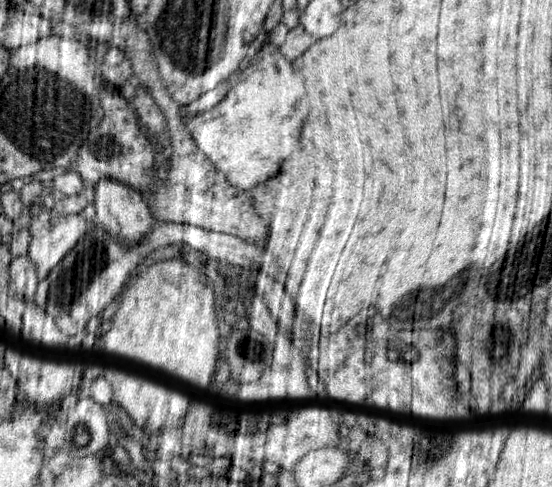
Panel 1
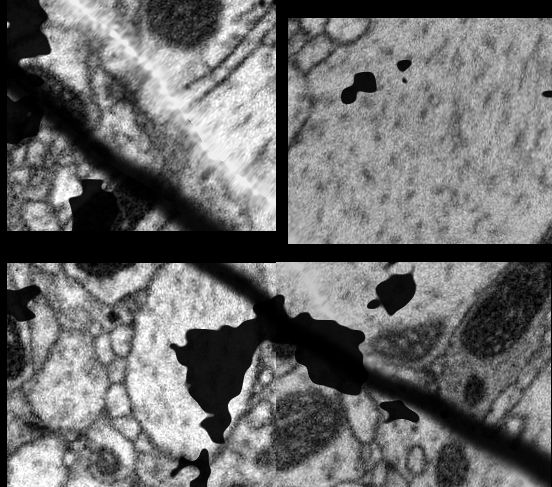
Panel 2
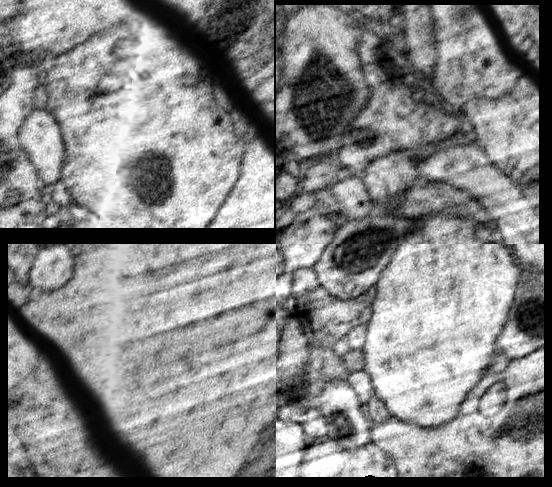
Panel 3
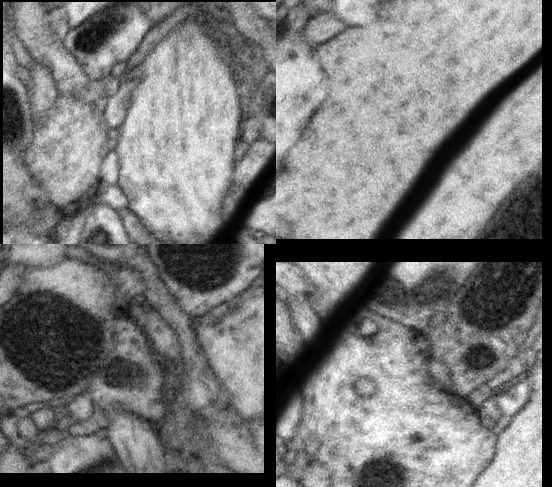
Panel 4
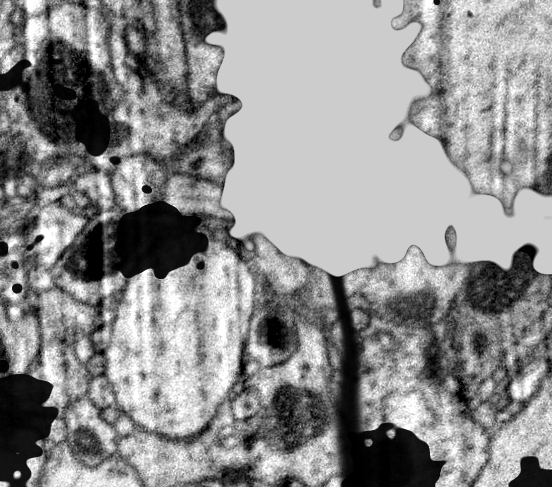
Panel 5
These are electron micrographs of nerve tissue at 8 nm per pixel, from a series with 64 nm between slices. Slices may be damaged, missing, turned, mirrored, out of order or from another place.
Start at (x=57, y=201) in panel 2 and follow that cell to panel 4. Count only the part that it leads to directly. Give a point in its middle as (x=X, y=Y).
(x=71, y=455)

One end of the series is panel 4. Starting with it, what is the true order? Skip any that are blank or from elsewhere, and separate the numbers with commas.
4, 1, 2, 5, 3

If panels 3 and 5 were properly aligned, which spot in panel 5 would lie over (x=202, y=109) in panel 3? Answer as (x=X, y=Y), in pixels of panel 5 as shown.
(x=435, y=399)

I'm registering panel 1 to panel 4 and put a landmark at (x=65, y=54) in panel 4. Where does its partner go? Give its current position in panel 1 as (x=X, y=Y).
(x=36, y=310)

